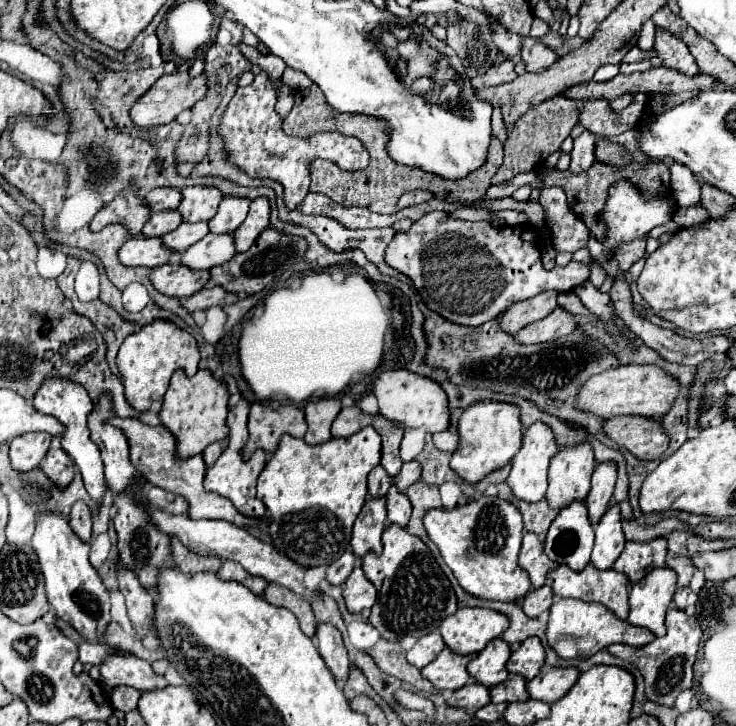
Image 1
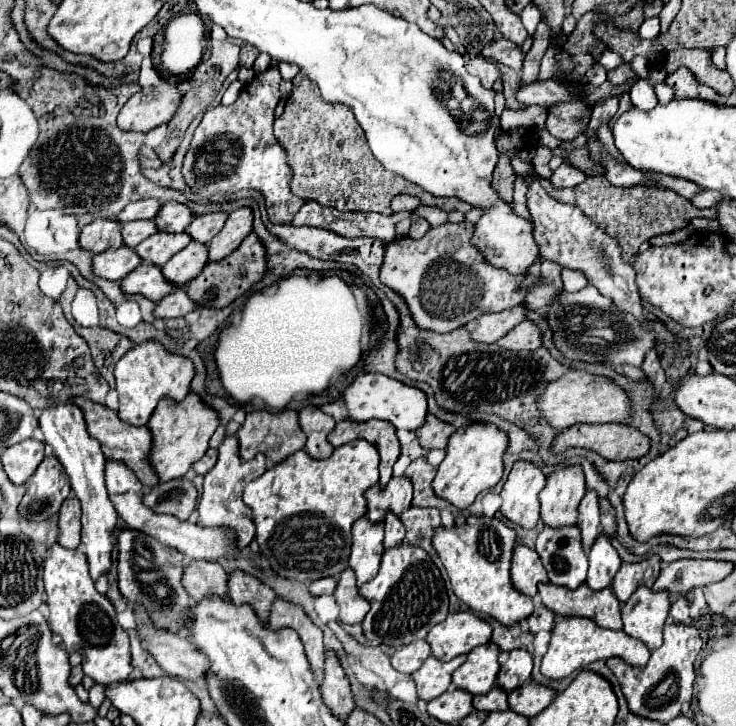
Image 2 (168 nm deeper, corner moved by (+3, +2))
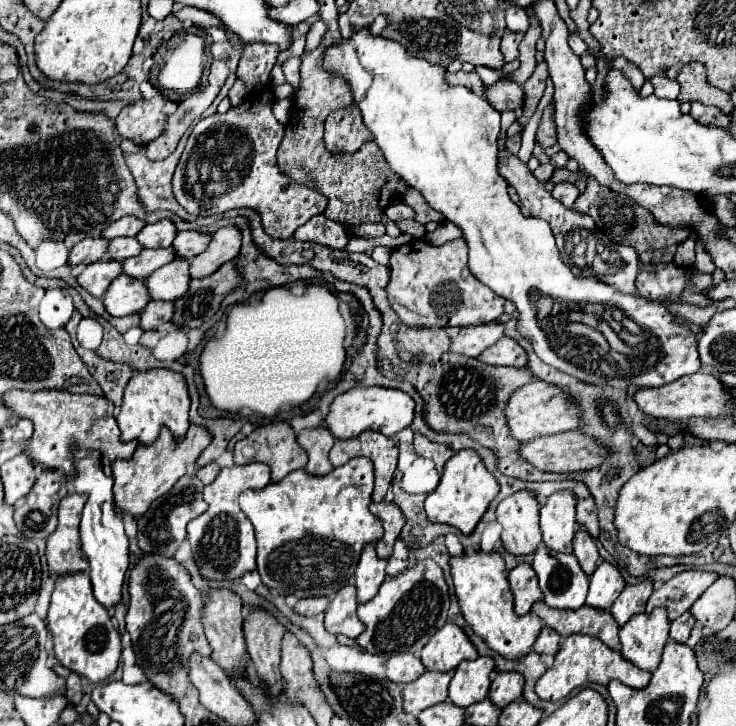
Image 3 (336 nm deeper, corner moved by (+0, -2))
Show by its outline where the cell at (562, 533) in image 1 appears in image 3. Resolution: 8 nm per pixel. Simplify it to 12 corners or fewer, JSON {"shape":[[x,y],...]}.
{"shape":[[539,547],[533,569],[547,607],[585,603],[589,577],[575,555]]}

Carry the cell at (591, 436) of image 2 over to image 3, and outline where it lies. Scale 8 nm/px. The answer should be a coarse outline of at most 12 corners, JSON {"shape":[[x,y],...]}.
{"shape":[[579,431],[537,437],[517,453],[539,471],[587,471],[607,451]]}

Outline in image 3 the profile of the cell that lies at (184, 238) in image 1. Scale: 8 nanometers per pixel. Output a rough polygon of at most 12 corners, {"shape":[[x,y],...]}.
{"shape":[[143,249],[121,263],[123,273],[147,279],[175,259],[169,249]]}

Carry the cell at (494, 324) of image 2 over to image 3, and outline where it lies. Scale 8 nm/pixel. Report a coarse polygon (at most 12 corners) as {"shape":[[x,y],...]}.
{"shape":[[503,325],[463,327],[451,339],[449,351],[477,357],[497,343]]}

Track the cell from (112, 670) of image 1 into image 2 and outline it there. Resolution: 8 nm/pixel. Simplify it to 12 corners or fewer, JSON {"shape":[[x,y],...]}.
{"shape":[[84,553],[44,559],[50,629],[102,685],[134,669]]}

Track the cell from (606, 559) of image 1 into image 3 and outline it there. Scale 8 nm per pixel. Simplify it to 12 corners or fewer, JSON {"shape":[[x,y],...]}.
{"shape":[[601,563],[589,579],[585,605],[607,611],[625,583]]}

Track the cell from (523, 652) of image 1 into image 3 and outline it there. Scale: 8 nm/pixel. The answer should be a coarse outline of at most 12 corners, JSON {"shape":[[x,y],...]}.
{"shape":[[493,673],[489,699],[495,707],[517,701],[521,673]]}

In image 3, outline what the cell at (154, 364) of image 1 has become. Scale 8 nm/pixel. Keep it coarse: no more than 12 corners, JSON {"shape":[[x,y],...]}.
{"shape":[[135,373],[117,417],[121,441],[151,445],[189,429],[181,373]]}

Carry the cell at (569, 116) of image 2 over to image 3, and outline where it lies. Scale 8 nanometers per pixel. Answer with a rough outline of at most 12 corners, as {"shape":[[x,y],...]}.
{"shape":[[553,107],[543,109],[535,139],[543,149],[557,143]]}

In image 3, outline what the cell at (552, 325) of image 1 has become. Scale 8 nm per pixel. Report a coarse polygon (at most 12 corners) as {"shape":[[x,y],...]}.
{"shape":[[501,337],[477,359],[493,367],[525,367],[527,353]]}

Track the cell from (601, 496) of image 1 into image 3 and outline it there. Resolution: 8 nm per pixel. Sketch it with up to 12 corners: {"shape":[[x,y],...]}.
{"shape":[[579,529],[573,539],[573,555],[585,575],[599,565],[595,539]]}

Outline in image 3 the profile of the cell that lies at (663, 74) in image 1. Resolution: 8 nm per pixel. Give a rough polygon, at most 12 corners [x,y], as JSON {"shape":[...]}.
{"shape":[[501,79],[485,87],[485,99],[497,111],[523,105],[523,87]]}

